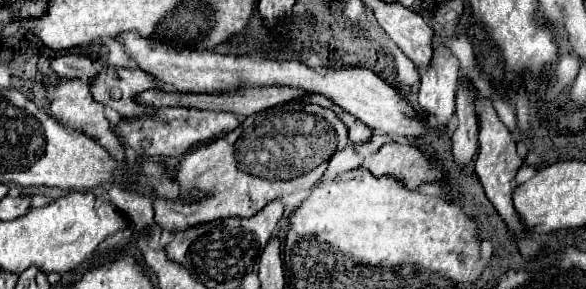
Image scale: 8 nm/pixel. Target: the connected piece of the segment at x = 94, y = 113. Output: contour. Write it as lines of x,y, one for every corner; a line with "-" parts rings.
60,78
58,84
54,86
54,98
50,100
50,112
60,118
62,122
66,122
66,126
84,132
88,138
96,140
98,144
102,144
112,156
116,156
118,160
124,160
124,148
118,142
118,138
114,136
108,120
104,118
104,106
100,102
94,102
92,94
90,94
90,84
86,78

